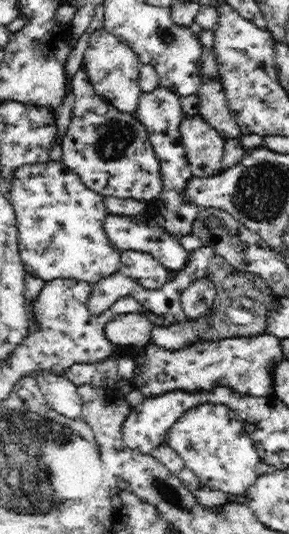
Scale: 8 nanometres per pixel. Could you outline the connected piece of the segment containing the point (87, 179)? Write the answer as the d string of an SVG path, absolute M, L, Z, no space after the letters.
M85 65L71 79L71 93L74 95L74 104L69 127L62 137L62 159L61 161L75 170L83 183L104 197L113 196L121 199L135 199L148 203L159 197L160 185L160 163L149 141L148 131L143 123L133 113L125 113L109 104L104 97L95 92L94 85L87 76Z

